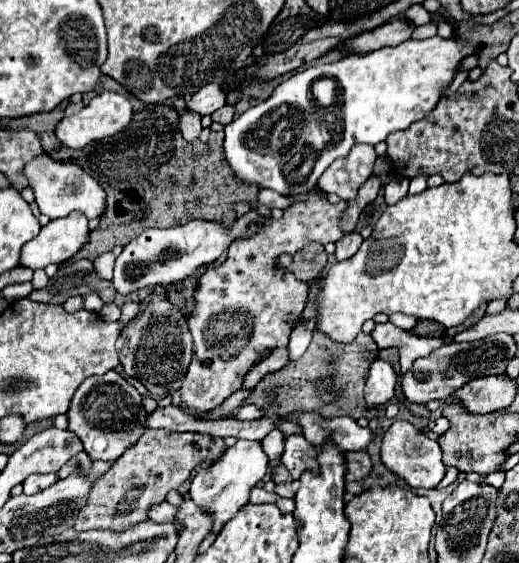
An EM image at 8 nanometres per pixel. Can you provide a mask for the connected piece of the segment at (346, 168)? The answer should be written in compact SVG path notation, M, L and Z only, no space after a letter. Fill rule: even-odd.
M354 145L350 157L334 161L330 169L318 179L318 189L324 193L336 193L344 201L352 201L360 185L372 175L376 153L372 145Z

